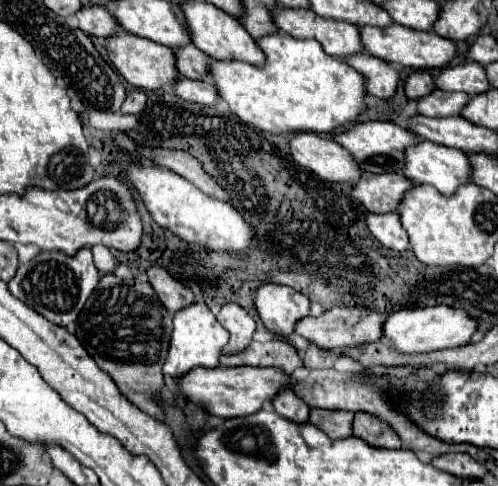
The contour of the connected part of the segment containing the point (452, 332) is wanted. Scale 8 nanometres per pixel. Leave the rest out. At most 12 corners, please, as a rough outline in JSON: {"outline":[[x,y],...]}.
{"outline":[[451,306],[405,308],[383,336],[403,354],[471,342],[477,320]]}

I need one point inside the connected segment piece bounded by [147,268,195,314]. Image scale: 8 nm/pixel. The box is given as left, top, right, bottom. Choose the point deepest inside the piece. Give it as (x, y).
(174, 296)

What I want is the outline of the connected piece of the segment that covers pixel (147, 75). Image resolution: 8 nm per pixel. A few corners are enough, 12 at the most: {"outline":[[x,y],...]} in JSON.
{"outline":[[125,30],[107,38],[115,68],[135,88],[179,76],[173,50]]}

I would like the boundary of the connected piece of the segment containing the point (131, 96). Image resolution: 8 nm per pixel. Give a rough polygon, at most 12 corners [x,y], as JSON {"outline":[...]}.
{"outline":[[127,92],[121,112],[139,114],[145,108],[145,92]]}

